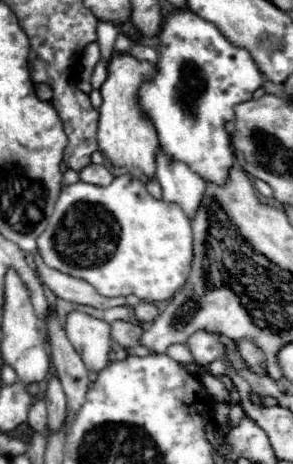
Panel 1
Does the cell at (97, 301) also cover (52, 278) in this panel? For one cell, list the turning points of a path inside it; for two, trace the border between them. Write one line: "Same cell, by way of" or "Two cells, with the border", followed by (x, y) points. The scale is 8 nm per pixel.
Same cell, by way of (75, 287)

